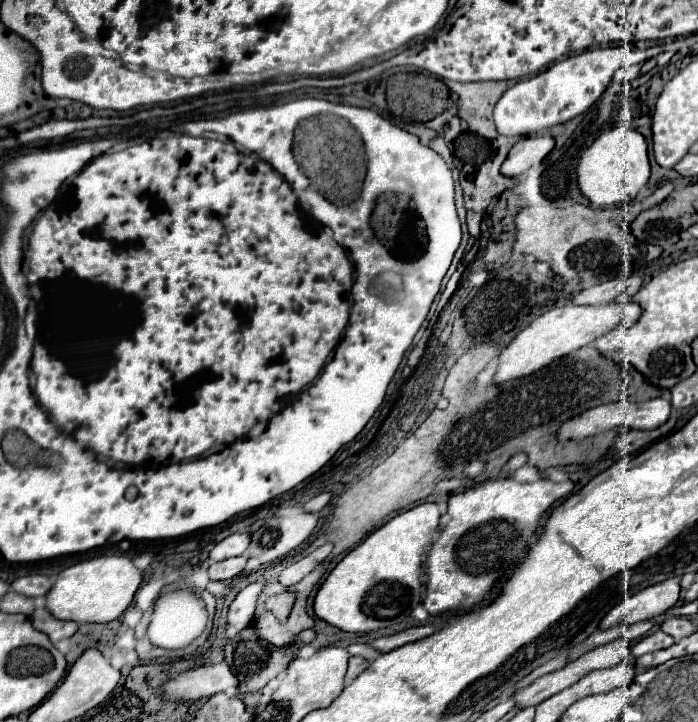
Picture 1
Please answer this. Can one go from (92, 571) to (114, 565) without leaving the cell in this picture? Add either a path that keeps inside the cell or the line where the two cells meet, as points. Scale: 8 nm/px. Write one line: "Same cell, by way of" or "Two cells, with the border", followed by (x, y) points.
Same cell, by way of (103, 570)

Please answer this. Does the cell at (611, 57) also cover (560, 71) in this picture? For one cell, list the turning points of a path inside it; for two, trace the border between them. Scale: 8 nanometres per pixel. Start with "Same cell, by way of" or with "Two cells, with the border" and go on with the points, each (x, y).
Same cell, by way of (579, 60)

